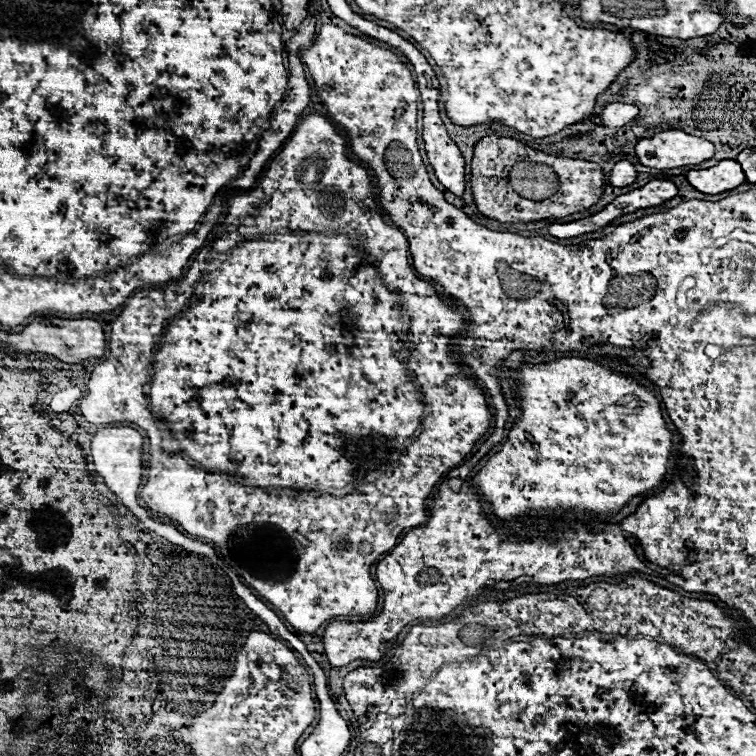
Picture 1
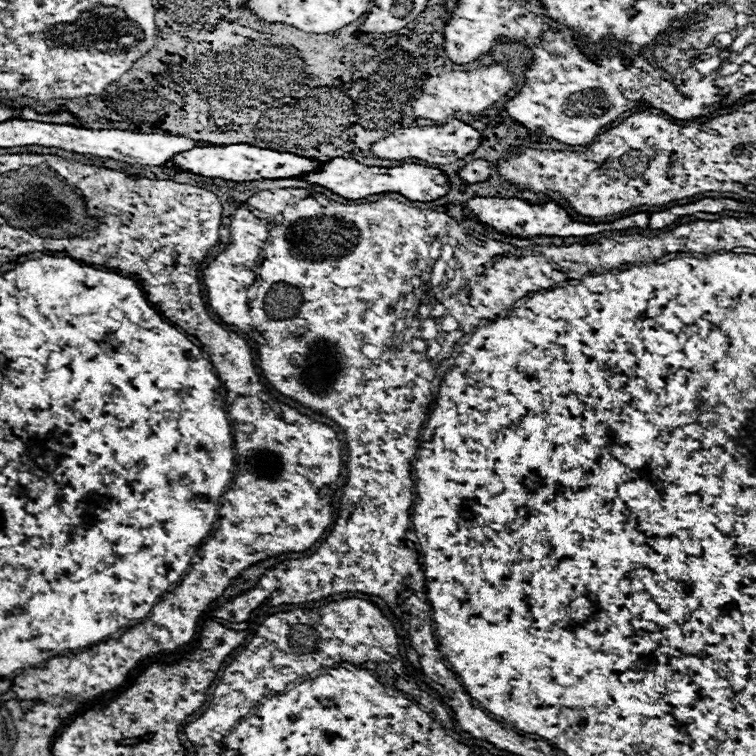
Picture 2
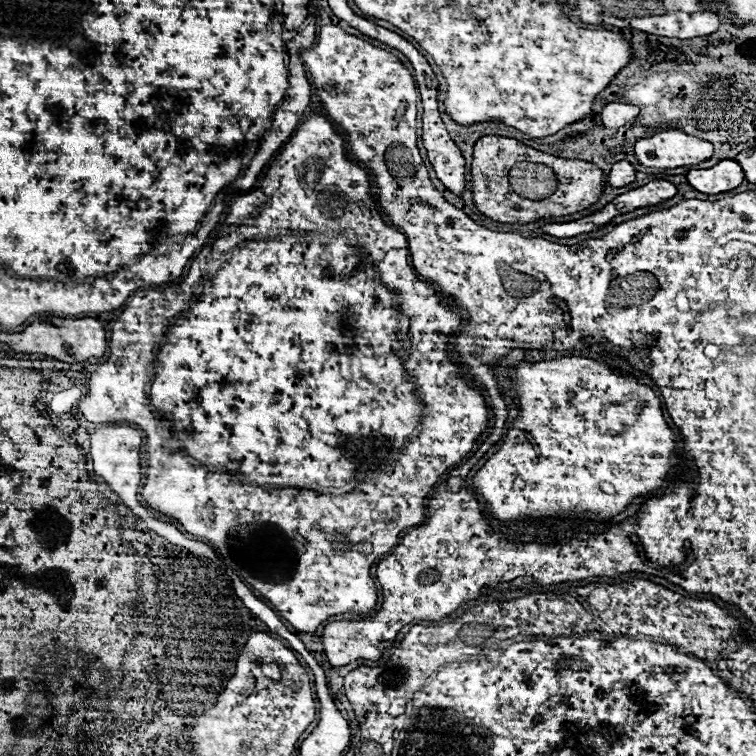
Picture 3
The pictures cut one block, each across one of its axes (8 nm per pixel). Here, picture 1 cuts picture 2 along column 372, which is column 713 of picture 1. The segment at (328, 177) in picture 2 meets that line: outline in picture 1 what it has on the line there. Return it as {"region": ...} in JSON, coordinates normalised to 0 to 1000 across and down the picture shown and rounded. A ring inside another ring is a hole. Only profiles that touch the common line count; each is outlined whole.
{"region":[[[955,212],[934,225],[913,225],[907,235],[923,254],[931,257],[963,254],[987,241],[987,233],[974,212]]]}

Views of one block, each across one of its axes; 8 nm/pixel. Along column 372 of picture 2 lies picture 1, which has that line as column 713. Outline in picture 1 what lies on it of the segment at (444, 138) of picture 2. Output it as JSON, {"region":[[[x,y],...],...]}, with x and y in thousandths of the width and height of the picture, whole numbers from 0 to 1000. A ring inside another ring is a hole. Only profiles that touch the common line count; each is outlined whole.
{"region":[[[881,172],[865,183],[847,185],[841,190],[841,206],[852,220],[870,225],[918,220],[944,206],[944,190],[902,172]]]}

